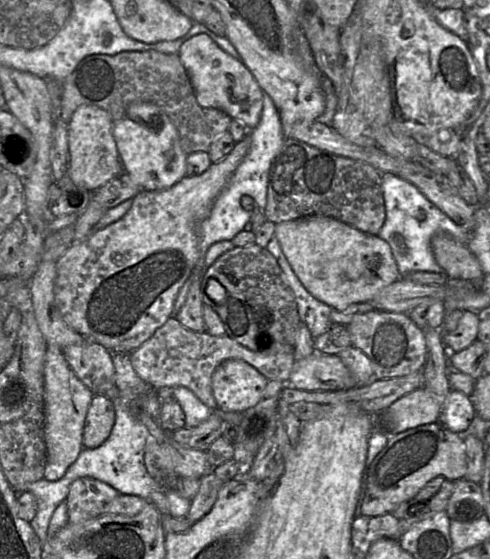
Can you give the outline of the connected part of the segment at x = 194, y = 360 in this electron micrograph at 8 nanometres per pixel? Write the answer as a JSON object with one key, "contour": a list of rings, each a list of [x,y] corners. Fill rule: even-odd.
{"contour":[[[172,315],[147,341],[130,354],[135,373],[149,386],[154,389],[186,387],[213,410],[216,410],[218,405],[212,391],[212,376],[216,368],[229,359],[247,362],[268,380],[287,382],[294,363],[294,350],[274,355],[262,354],[244,347],[226,334],[213,336],[206,331],[196,332],[187,329]]]}

